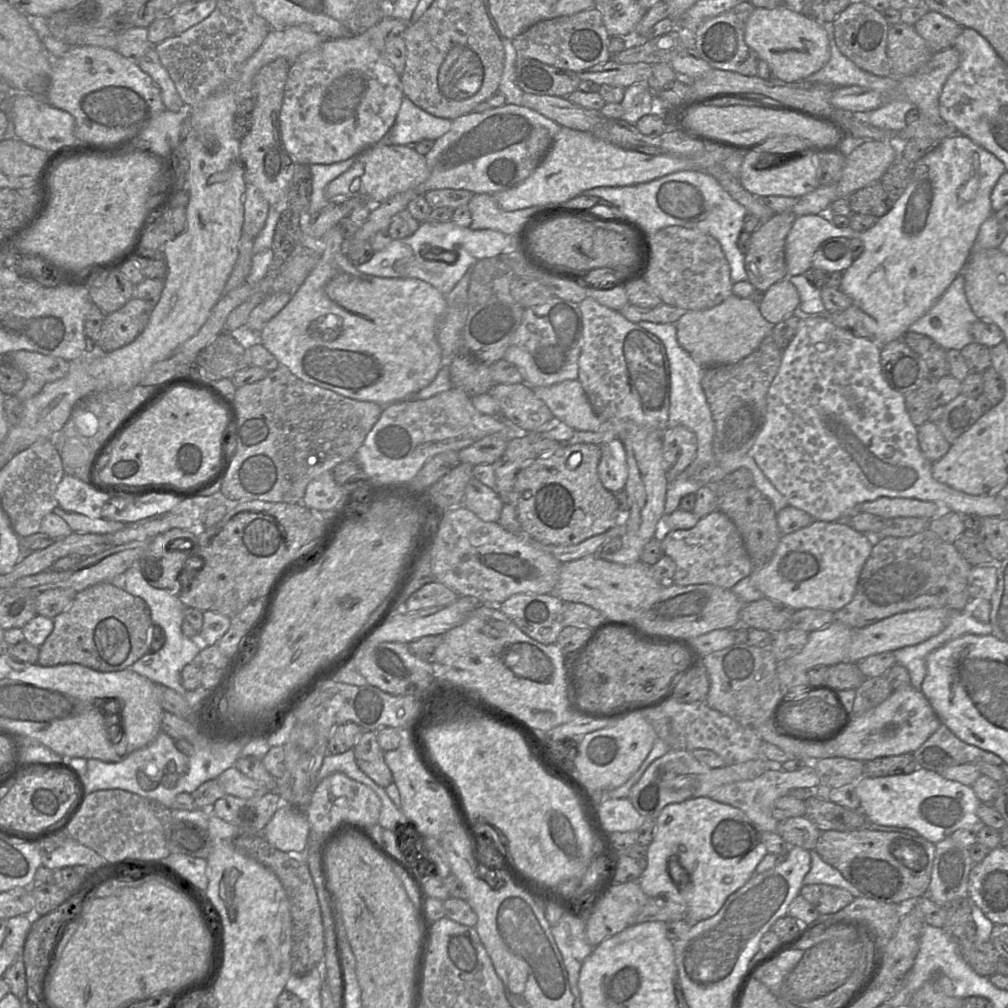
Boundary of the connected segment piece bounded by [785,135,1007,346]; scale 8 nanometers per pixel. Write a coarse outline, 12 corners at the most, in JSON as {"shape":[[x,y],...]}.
{"shape":[[968,137],[916,162],[869,230],[796,217],[787,275],[826,239],[839,289],[901,340],[962,274],[1006,171]]}

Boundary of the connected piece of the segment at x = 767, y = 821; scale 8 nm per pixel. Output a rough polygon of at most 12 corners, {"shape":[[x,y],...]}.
{"shape":[[812,763],[795,772],[774,766],[754,779],[722,785],[708,797],[747,813],[776,833],[774,802],[815,787]]}

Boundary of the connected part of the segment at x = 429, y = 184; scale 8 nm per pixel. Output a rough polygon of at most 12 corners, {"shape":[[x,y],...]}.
{"shape":[[522,105],[452,120],[429,177],[372,205],[342,252],[388,231],[417,195],[521,184],[560,130]]}

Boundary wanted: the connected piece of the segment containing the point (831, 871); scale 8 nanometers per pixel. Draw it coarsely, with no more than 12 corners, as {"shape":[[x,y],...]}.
{"shape":[[809,852],[803,885],[825,884],[864,897],[838,870]]}

